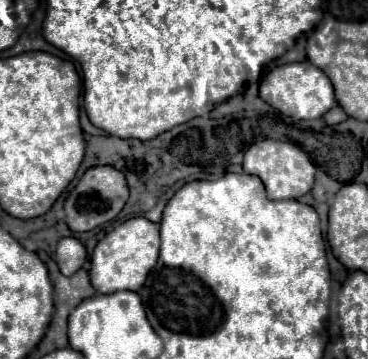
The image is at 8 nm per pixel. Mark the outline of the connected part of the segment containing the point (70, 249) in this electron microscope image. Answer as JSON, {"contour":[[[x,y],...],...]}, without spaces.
{"contour":[[[64,237],[60,239],[58,243],[58,249],[56,249],[56,263],[62,271],[62,275],[74,275],[82,263],[86,261],[86,249],[84,245],[74,239],[74,237]]]}

